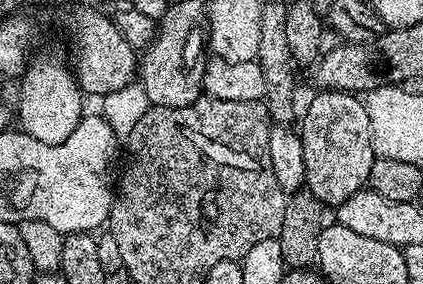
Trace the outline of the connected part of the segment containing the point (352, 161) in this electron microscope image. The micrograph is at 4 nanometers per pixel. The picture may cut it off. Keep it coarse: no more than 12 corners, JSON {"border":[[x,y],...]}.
{"border":[[318,91],[302,117],[305,188],[352,199],[376,156],[365,104]]}

